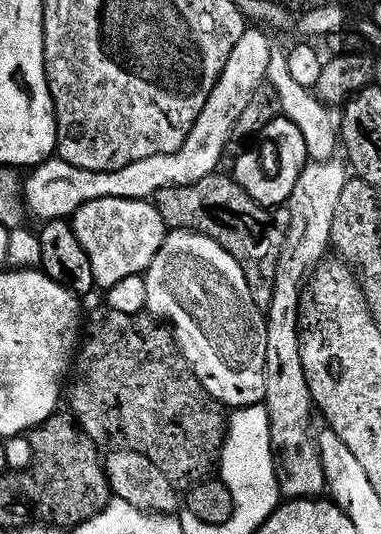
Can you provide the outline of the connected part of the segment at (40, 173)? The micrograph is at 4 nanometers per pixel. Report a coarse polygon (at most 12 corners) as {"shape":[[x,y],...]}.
{"shape":[[247,29],[182,148],[119,171],[57,157],[29,172],[26,210],[69,220],[101,199],[150,201],[219,170],[265,84],[272,43]]}

